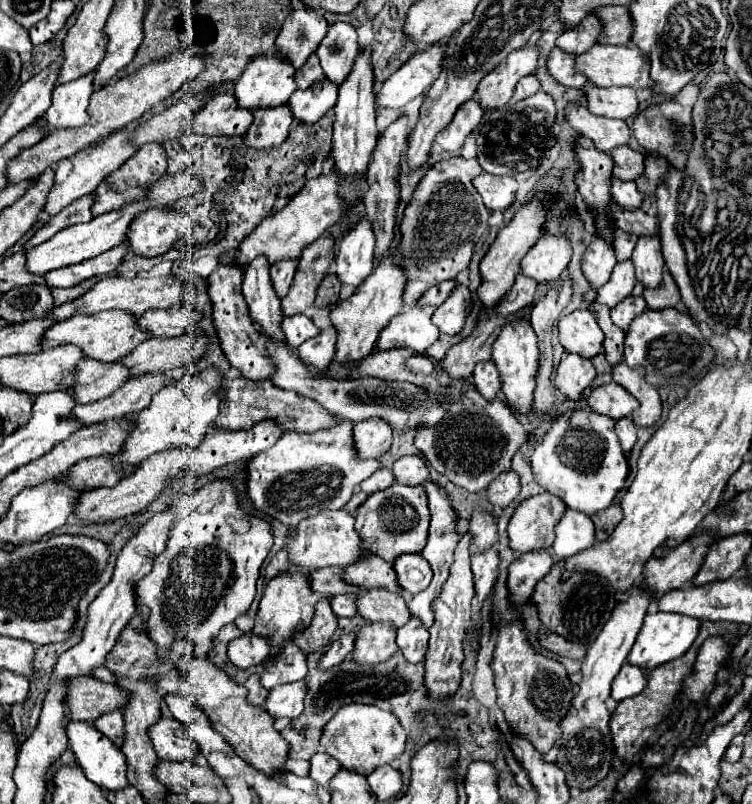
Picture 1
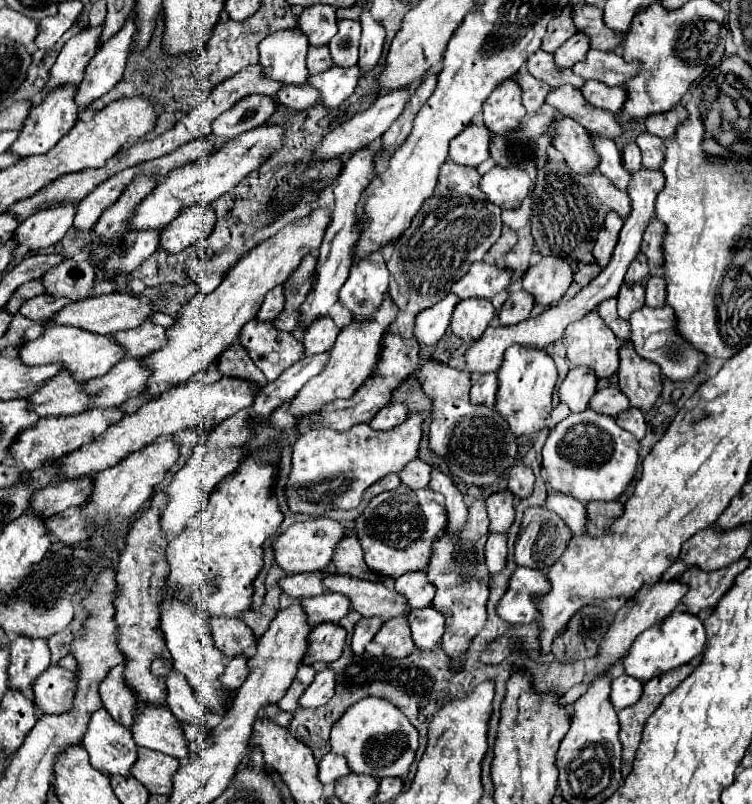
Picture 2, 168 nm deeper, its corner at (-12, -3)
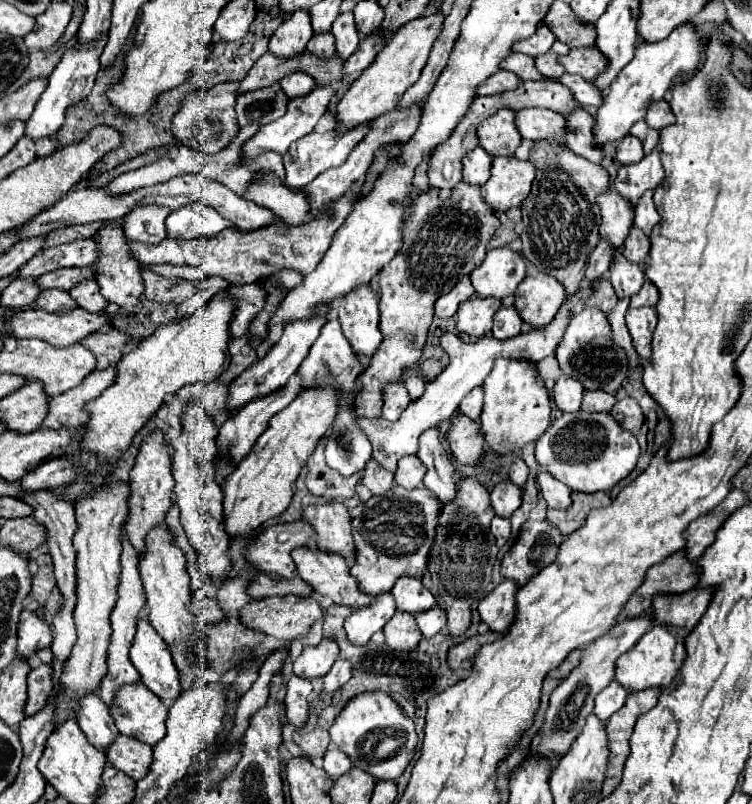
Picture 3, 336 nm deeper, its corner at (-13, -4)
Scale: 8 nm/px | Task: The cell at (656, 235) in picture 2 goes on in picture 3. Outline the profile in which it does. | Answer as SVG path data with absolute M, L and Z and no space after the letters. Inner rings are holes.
M648 190L648 192L642 194L642 198L638 200L634 226L638 226L644 234L650 234L650 230L652 230L658 222L660 222L660 216L658 216L656 206L654 206L654 202L652 202L652 192Z

